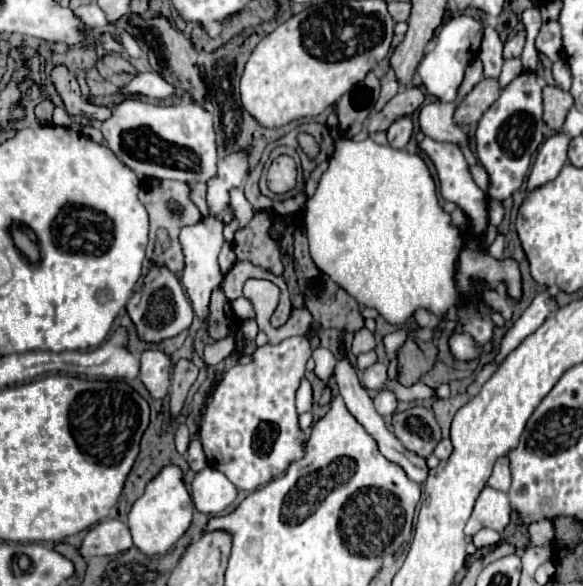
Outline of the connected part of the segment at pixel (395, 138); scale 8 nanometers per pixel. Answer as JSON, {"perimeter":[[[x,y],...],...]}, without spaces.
{"perimeter":[[[402,116],[400,120],[396,120],[390,128],[388,128],[388,142],[392,148],[406,148],[408,140],[412,138],[412,130],[414,130],[414,124],[412,124],[412,118],[410,116]]]}

